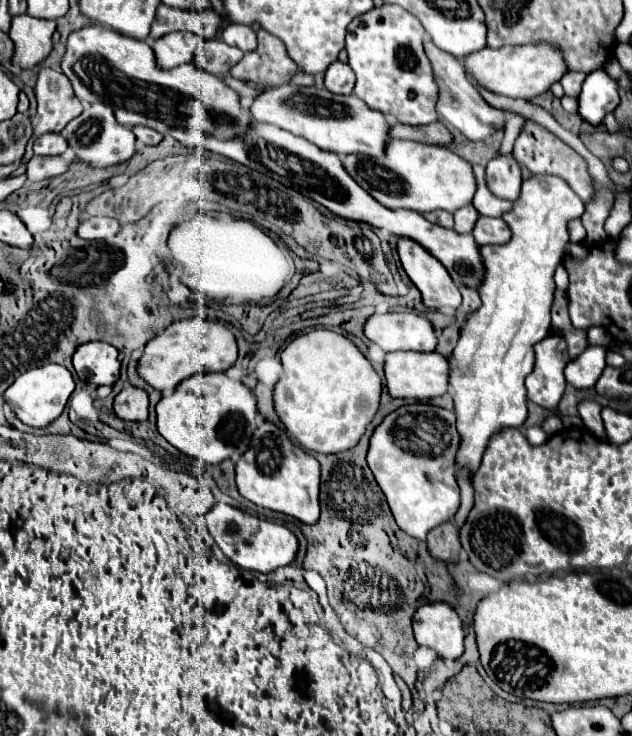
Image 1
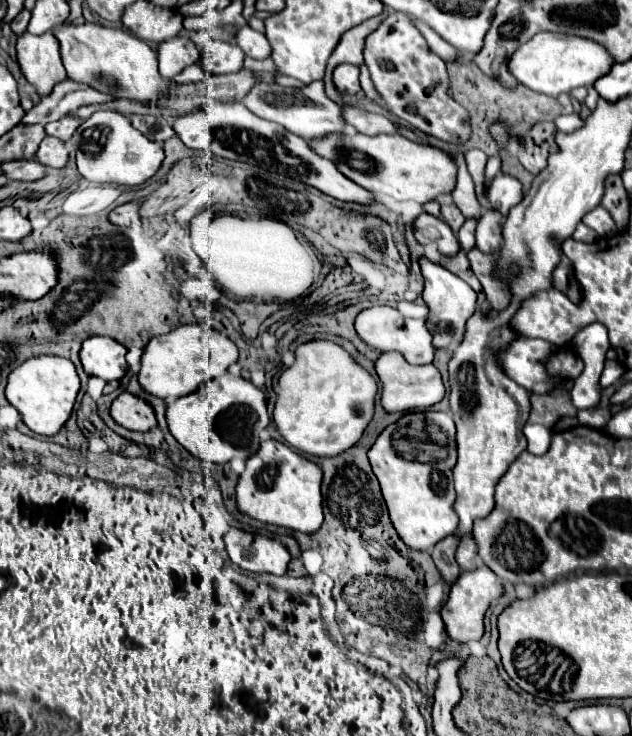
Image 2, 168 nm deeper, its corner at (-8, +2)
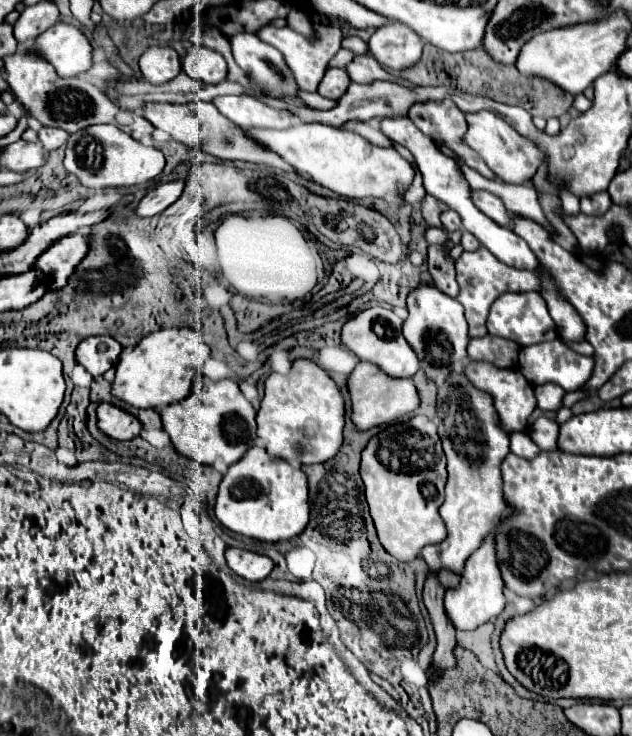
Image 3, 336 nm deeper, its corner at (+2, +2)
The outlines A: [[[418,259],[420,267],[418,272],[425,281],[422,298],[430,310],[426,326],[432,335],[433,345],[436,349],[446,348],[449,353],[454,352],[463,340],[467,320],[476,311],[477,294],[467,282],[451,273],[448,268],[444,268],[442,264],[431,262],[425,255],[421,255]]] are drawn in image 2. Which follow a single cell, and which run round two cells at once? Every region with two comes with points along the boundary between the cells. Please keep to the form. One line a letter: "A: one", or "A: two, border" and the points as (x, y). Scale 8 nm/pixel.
A: one

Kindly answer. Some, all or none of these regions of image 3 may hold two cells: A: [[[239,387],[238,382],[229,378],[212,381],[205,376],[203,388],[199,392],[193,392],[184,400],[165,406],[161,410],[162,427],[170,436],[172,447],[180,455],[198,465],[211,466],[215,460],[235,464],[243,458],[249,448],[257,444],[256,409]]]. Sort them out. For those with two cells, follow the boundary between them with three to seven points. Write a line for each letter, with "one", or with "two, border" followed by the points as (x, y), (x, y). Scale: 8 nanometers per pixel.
A: one

